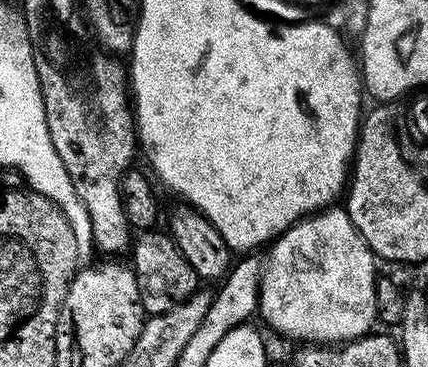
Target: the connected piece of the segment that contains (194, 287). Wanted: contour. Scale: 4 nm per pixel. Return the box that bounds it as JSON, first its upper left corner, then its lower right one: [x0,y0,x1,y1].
[129,229,201,316]

